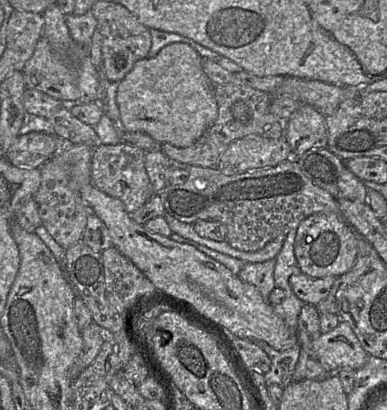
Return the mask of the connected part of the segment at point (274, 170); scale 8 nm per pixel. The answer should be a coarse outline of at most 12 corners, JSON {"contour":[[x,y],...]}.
{"contour":[[290,158],[228,175],[190,166],[168,214],[226,225],[255,252],[337,200]]}

